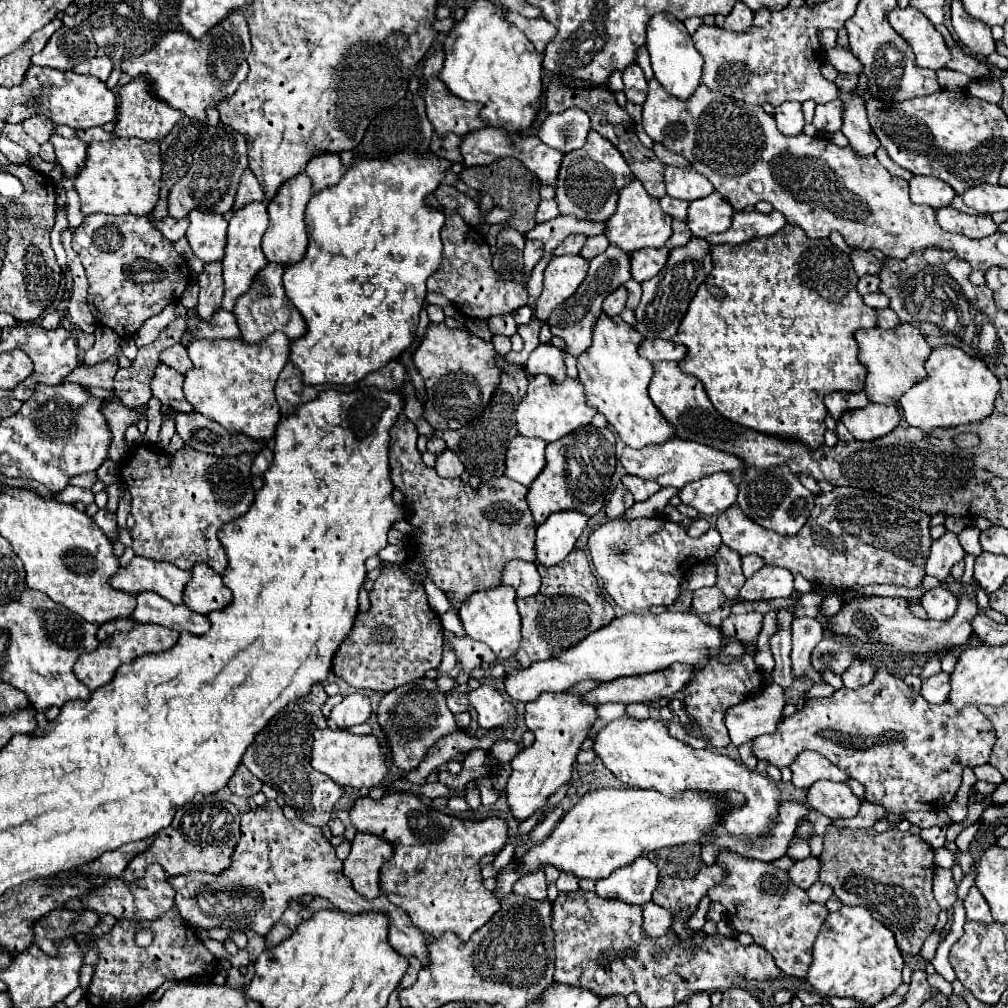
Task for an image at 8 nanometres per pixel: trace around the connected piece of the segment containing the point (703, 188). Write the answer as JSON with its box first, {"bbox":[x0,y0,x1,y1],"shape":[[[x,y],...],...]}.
{"bbox":[666,167,714,201],"shape":[[[666,167],[666,189],[670,197],[694,201],[710,195],[714,191],[714,185],[696,169]]]}

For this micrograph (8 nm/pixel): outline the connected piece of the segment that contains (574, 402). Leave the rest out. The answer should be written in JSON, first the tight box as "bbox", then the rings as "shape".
{"bbox":[516,375,596,443],"shape":[[[536,375],[530,379],[528,393],[522,399],[522,403],[518,405],[516,425],[518,425],[520,435],[540,437],[540,439],[550,443],[550,441],[558,441],[560,437],[572,433],[578,427],[590,425],[594,415],[596,415],[596,409],[586,403],[584,387],[578,379],[568,377],[562,385],[554,385],[554,381],[550,381],[550,377]]]}

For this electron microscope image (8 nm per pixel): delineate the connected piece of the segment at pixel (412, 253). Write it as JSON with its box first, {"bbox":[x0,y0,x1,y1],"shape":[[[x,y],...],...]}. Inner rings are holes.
{"bbox":[284,151,452,385],"shape":[[[406,151],[406,153],[396,153],[394,157],[388,157],[388,159],[360,159],[360,161],[356,161],[354,165],[350,165],[346,169],[342,179],[338,181],[338,185],[334,185],[332,189],[324,189],[322,193],[316,193],[310,199],[310,203],[306,207],[306,217],[304,217],[306,233],[308,233],[308,251],[306,251],[306,255],[304,255],[304,259],[300,263],[294,263],[284,271],[286,295],[298,307],[298,311],[302,313],[302,317],[304,317],[304,321],[308,325],[306,335],[292,341],[292,345],[290,345],[290,361],[294,361],[296,367],[302,371],[306,385],[360,381],[368,373],[378,371],[380,367],[384,367],[386,363],[396,359],[412,343],[414,329],[416,329],[416,323],[418,323],[418,313],[420,313],[420,309],[424,305],[424,299],[426,299],[426,279],[434,271],[438,271],[438,265],[442,263],[440,231],[444,227],[446,217],[444,217],[444,211],[440,207],[430,207],[426,203],[426,197],[438,189],[440,179],[444,177],[444,173],[450,167],[452,167],[452,163],[448,159],[442,159],[432,151],[426,151],[426,153]]]}

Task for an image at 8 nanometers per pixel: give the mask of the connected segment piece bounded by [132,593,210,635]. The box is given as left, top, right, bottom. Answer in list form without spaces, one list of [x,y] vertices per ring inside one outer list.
[[[140,593],[136,597],[138,605],[132,617],[138,623],[156,623],[176,631],[188,631],[192,635],[204,635],[210,629],[206,615],[200,615],[186,605],[174,605],[156,593]]]

